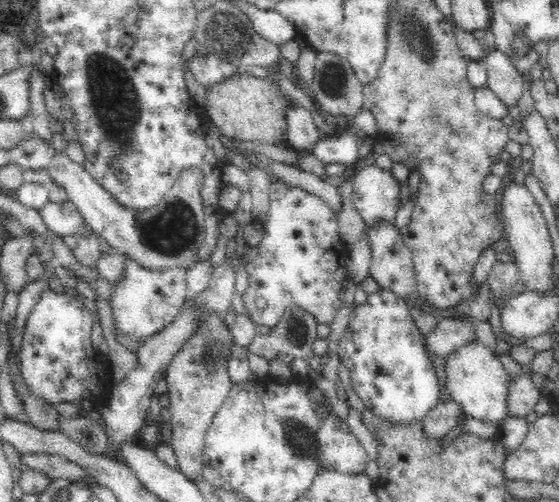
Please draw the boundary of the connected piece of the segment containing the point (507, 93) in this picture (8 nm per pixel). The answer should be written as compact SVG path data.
M493 51L490 54L487 53L485 58L487 71L486 86L497 96L497 100L505 109L505 113L509 113L519 103L518 99L523 95L525 79L511 66L507 58L503 57L503 54Z

